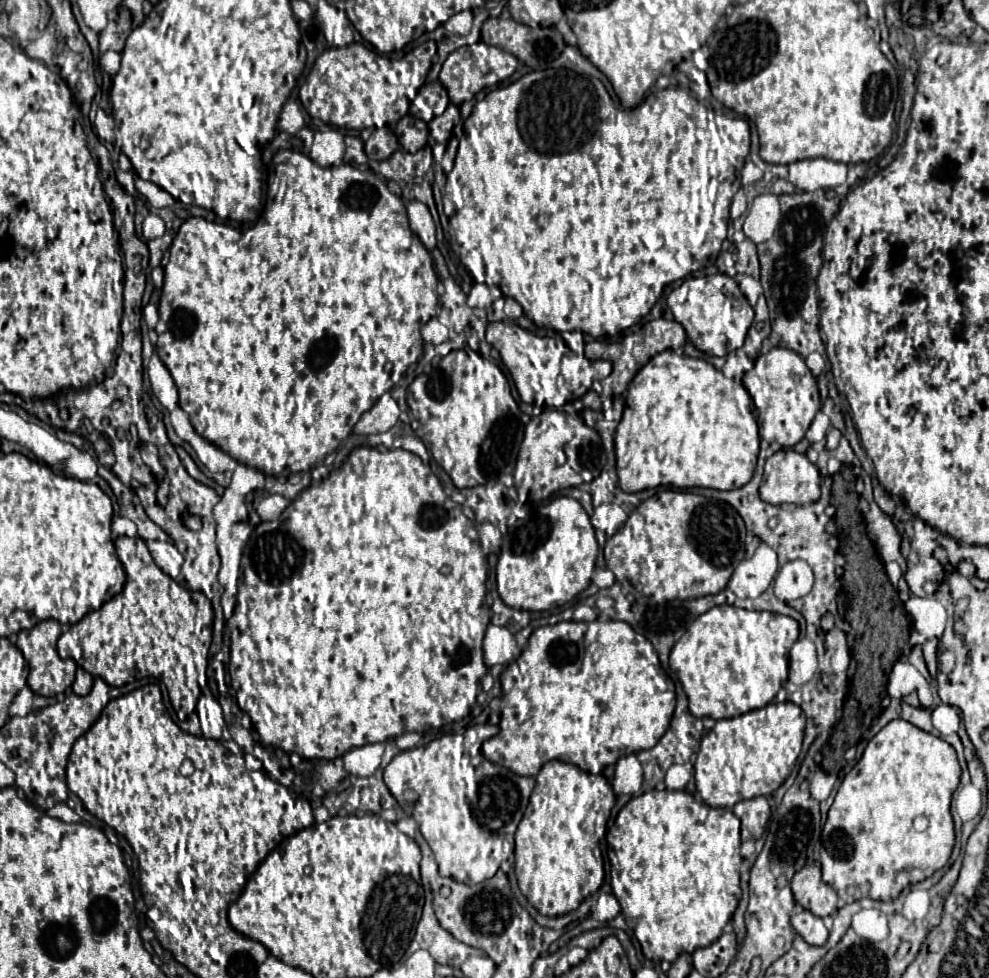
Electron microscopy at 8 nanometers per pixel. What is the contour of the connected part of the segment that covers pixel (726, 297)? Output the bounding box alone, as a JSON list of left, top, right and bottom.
[667,274,755,356]

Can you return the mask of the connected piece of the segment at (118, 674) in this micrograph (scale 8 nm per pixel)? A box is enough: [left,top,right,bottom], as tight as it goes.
[57,536,213,720]

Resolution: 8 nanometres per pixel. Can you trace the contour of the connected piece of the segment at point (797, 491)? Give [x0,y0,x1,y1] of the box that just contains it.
[759,448,821,506]

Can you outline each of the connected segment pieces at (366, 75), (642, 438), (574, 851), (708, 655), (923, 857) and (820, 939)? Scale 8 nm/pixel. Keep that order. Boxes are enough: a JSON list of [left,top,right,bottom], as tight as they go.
[[298,40,437,130],[615,350,759,492],[515,760,615,916],[669,604,799,720],[823,718,961,902],[791,910,829,946]]

